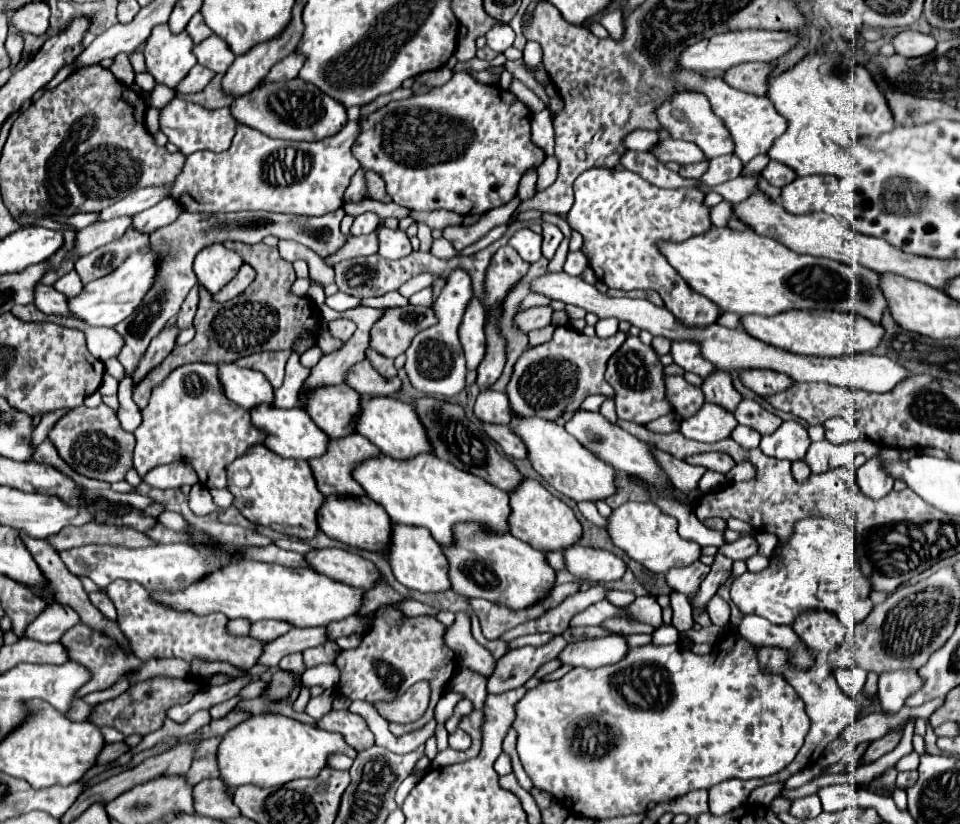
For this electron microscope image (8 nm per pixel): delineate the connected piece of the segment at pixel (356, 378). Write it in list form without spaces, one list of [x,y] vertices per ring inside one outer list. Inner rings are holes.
[[[368,360],[358,362],[348,370],[346,374],[346,384],[354,388],[358,394],[368,394],[368,396],[394,396],[400,390],[400,378],[384,378],[378,374]]]

